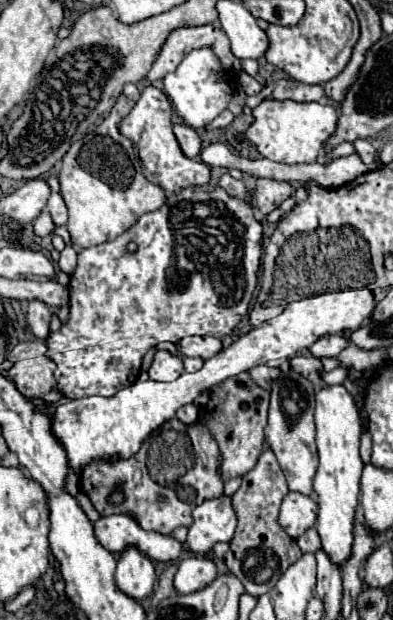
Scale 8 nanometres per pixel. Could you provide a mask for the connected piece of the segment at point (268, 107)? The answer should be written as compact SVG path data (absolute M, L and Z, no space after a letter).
M262 101L254 109L256 121L250 129L240 135L240 139L250 141L258 147L260 155L270 161L286 163L286 165L302 165L302 163L316 163L322 145L334 135L338 113L332 105L320 103L292 103L292 101Z

